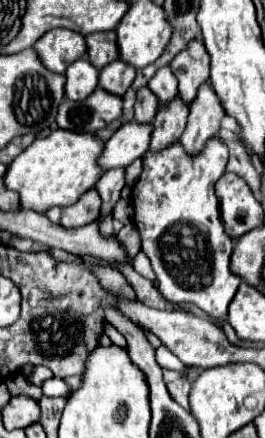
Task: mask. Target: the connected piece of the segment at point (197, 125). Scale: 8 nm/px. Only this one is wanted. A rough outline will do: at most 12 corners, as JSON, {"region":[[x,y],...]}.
{"region":[[208,84],[190,104],[180,138],[190,156],[218,134],[224,112]]}

